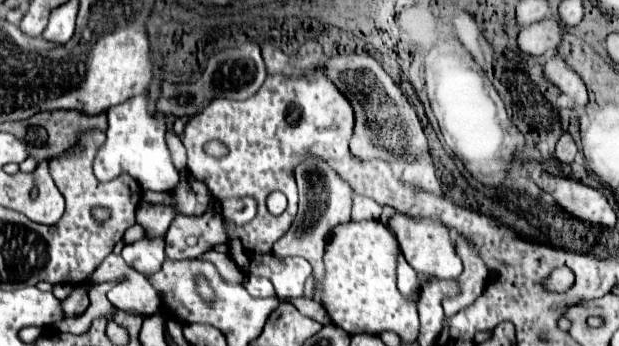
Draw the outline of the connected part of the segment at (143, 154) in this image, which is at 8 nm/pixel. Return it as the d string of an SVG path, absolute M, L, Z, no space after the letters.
M137 95L129 99L127 103L121 103L117 107L111 107L107 111L109 127L107 127L107 139L97 151L97 157L93 161L93 171L99 181L111 181L123 173L131 175L139 185L147 191L171 191L175 183L179 183L179 171L171 163L169 149L165 145L165 123L155 119L149 101L145 95Z

